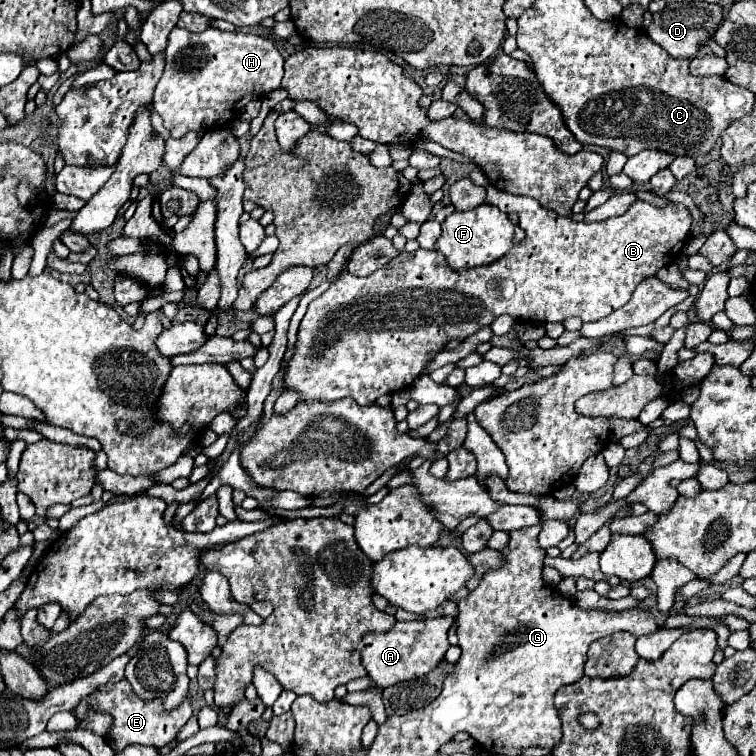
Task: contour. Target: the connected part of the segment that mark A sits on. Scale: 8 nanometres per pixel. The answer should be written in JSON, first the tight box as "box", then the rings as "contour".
{"box":[362,616,454,688],"contour":[[[440,616],[432,620],[418,620],[418,622],[396,622],[394,628],[384,634],[366,634],[362,638],[364,644],[362,666],[380,688],[412,678],[422,678],[424,674],[428,674],[440,664],[446,650],[450,648],[448,630],[452,624],[454,624],[452,616]]]}

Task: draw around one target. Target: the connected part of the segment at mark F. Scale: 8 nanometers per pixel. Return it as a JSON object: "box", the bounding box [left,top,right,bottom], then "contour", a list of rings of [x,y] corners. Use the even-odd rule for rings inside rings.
{"box":[436,204,524,270],"contour":[[[482,204],[474,210],[450,214],[442,222],[442,236],[436,242],[436,250],[446,256],[450,266],[460,270],[460,268],[492,264],[494,260],[502,258],[506,254],[506,250],[516,246],[522,238],[524,238],[524,230],[518,224],[512,224],[508,214],[500,212],[496,206]],[[514,236],[516,236],[516,242],[514,242]]]}

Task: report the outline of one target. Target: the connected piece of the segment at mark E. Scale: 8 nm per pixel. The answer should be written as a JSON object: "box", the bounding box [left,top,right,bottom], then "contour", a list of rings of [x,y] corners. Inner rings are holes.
{"box":[72,678,192,753],"contour":[[[122,678],[120,682],[110,682],[106,686],[98,686],[98,690],[94,690],[90,696],[86,696],[74,710],[72,714],[78,718],[78,720],[84,720],[84,712],[92,708],[96,712],[106,712],[110,714],[114,720],[112,720],[112,726],[106,734],[106,744],[114,750],[115,753],[119,753],[126,746],[131,744],[141,744],[145,746],[154,746],[154,748],[160,748],[160,746],[166,746],[166,744],[172,744],[172,742],[178,742],[178,732],[180,728],[188,722],[188,718],[192,716],[192,706],[190,706],[190,700],[186,698],[186,702],[182,702],[182,706],[178,706],[178,710],[166,710],[162,706],[162,702],[154,700],[154,702],[146,702],[142,698],[138,698],[130,686],[130,682],[126,678]]]}

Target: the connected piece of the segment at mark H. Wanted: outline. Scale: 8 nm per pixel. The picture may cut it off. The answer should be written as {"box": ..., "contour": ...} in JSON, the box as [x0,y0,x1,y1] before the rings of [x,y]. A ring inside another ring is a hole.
{"box":[154,28,284,138],"contour":[[[174,28],[170,32],[170,40],[166,46],[166,68],[162,78],[154,90],[154,110],[162,116],[164,128],[172,138],[182,138],[190,130],[202,128],[222,128],[224,124],[238,118],[240,110],[250,102],[258,100],[264,94],[276,90],[284,76],[284,58],[274,46],[272,40],[254,34],[242,32],[222,32],[216,28],[208,28],[200,34],[188,32],[184,28]]]}

